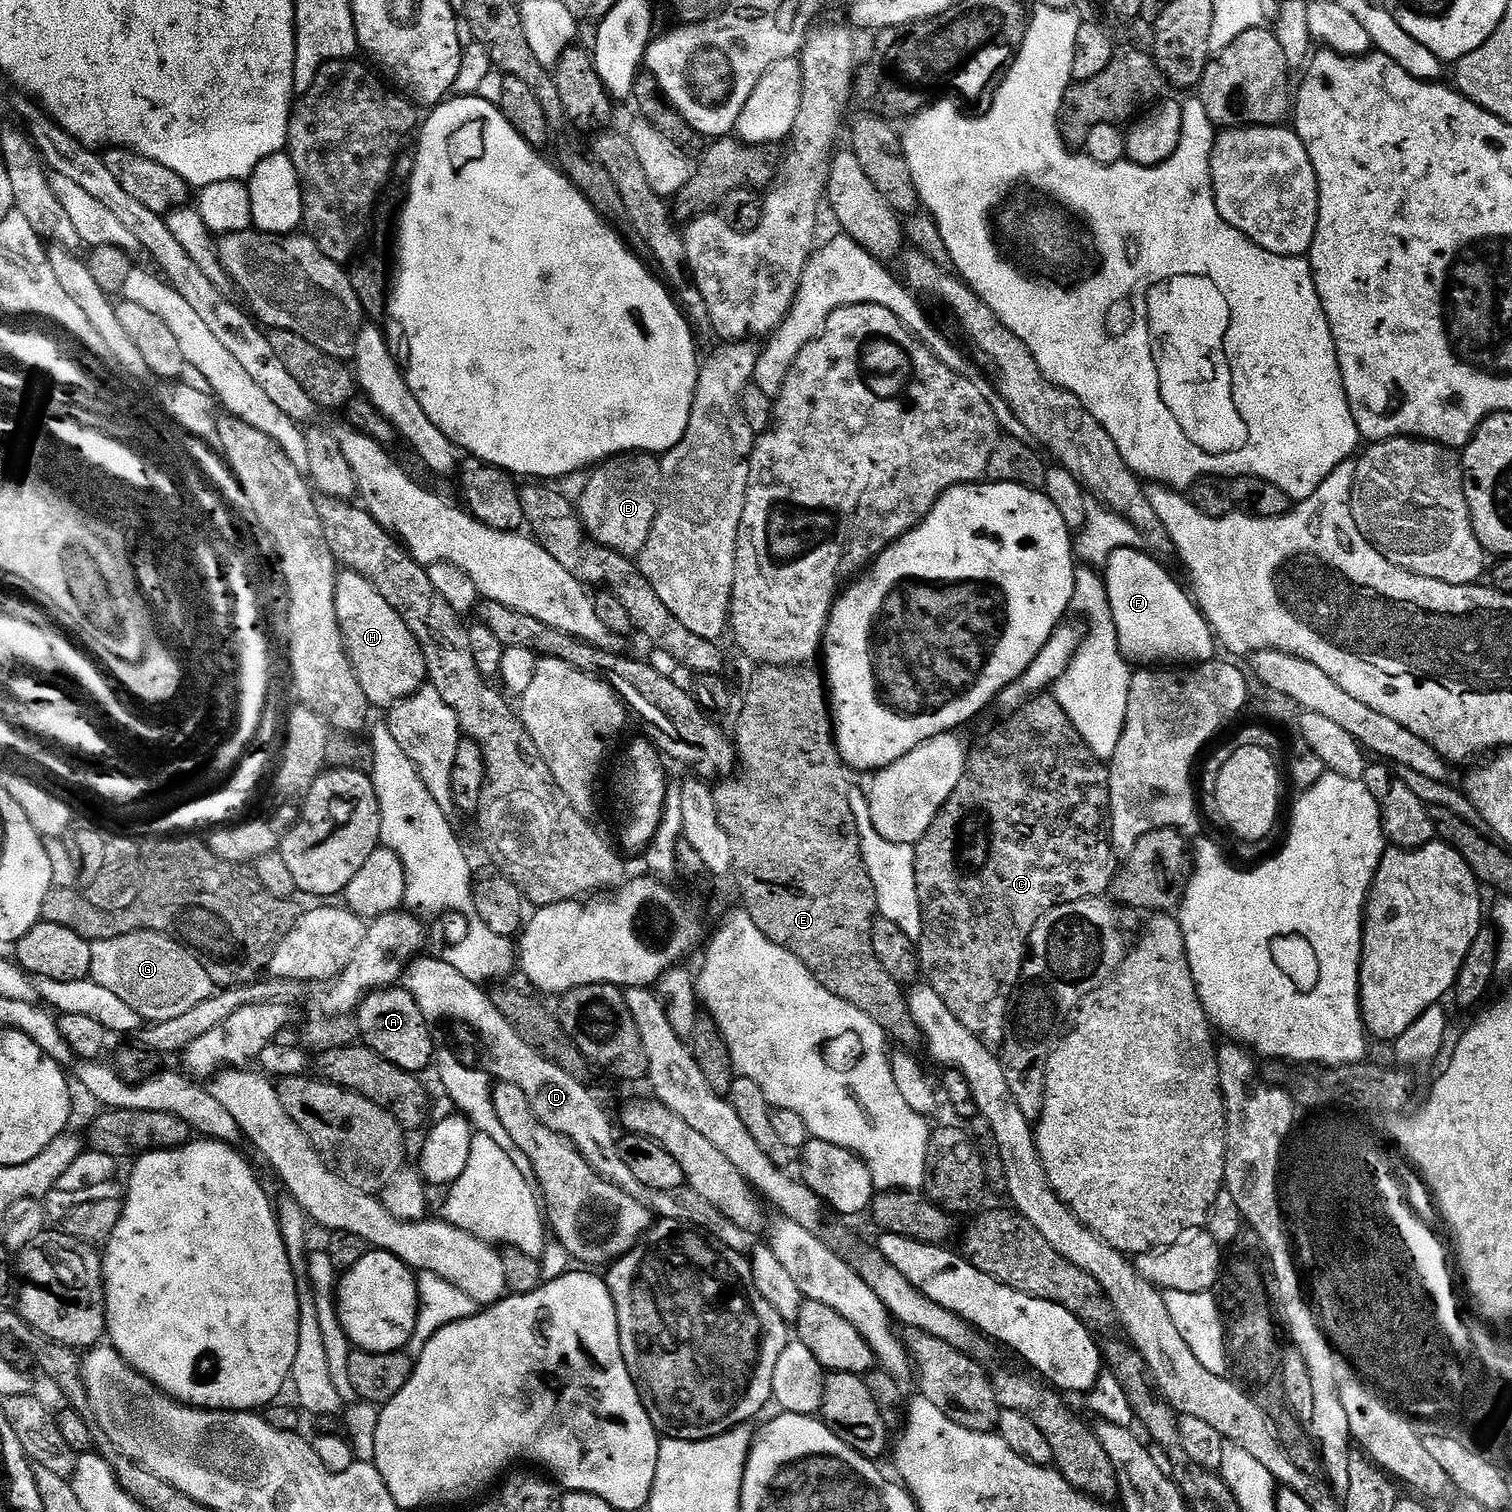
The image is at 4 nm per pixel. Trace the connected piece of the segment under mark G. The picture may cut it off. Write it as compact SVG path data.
M138 931L113 940L97 940L92 944L92 971L90 978L97 986L106 986L108 992L118 994L122 998L124 1008L133 1008L148 1022L159 1022L178 1018L178 1014L186 1014L198 1002L206 1002L213 991L212 976L207 972L205 961L193 952L187 944L164 935L163 932Z

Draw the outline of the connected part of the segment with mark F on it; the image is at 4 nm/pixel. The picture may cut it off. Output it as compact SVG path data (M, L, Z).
M1139 547L1109 551L1102 572L1121 654L1132 666L1188 666L1193 662L1215 661L1218 641L1195 599L1185 589L1185 593L1180 589L1179 582L1154 557L1142 551Z

